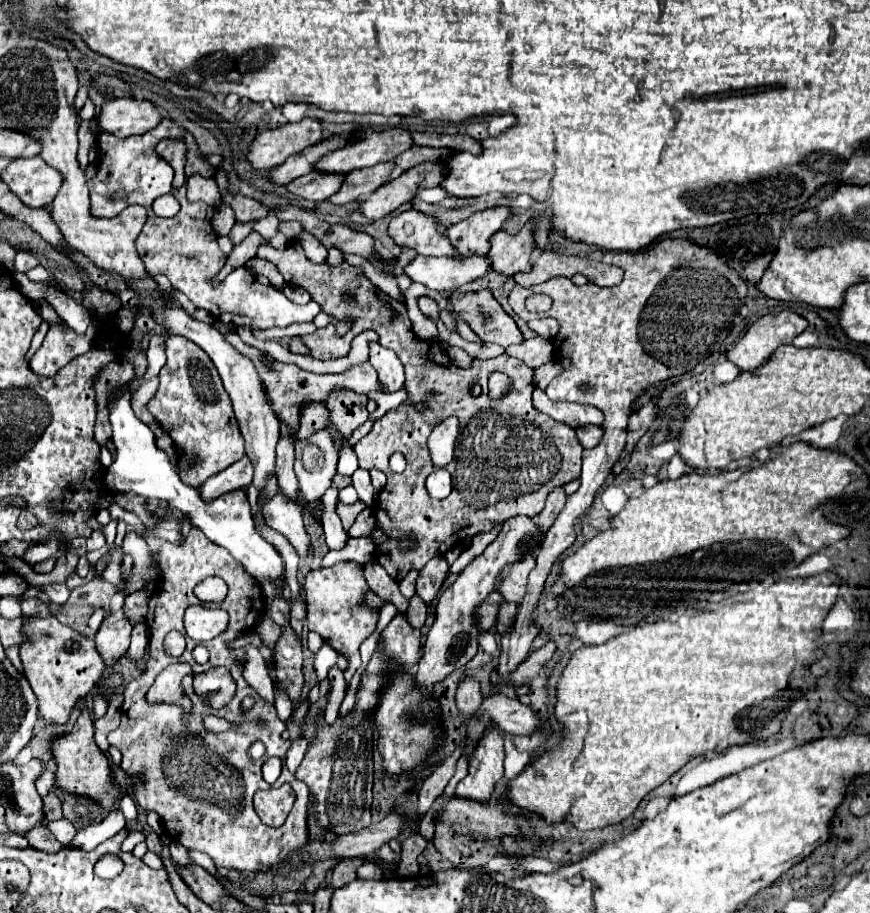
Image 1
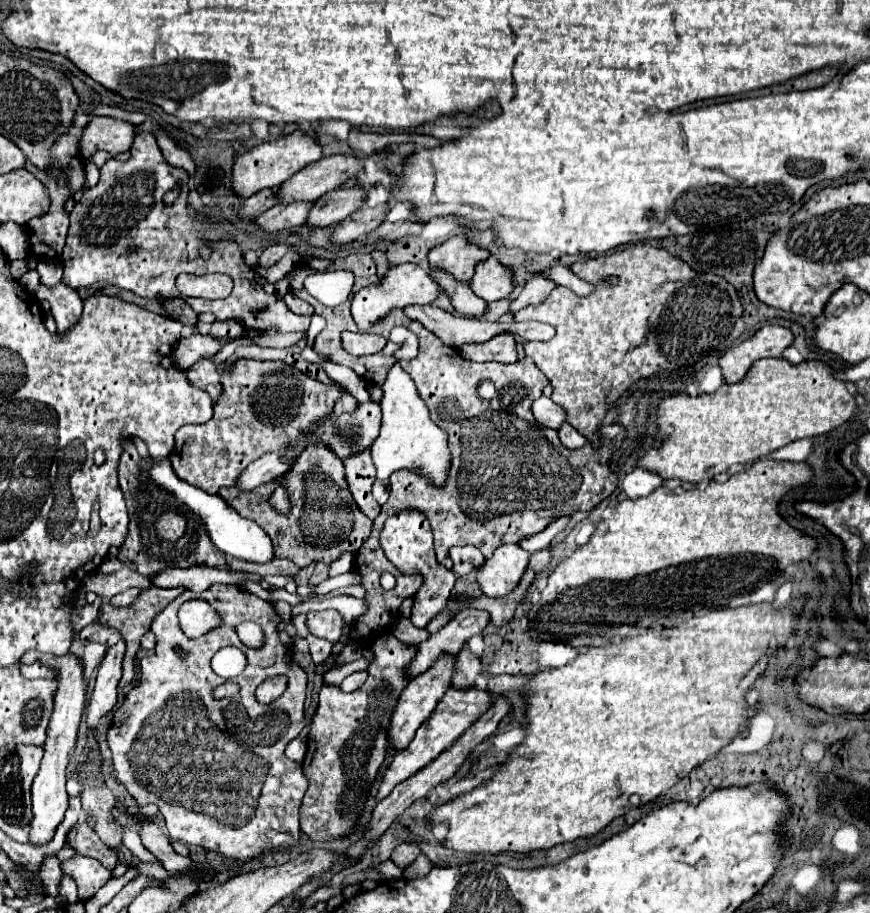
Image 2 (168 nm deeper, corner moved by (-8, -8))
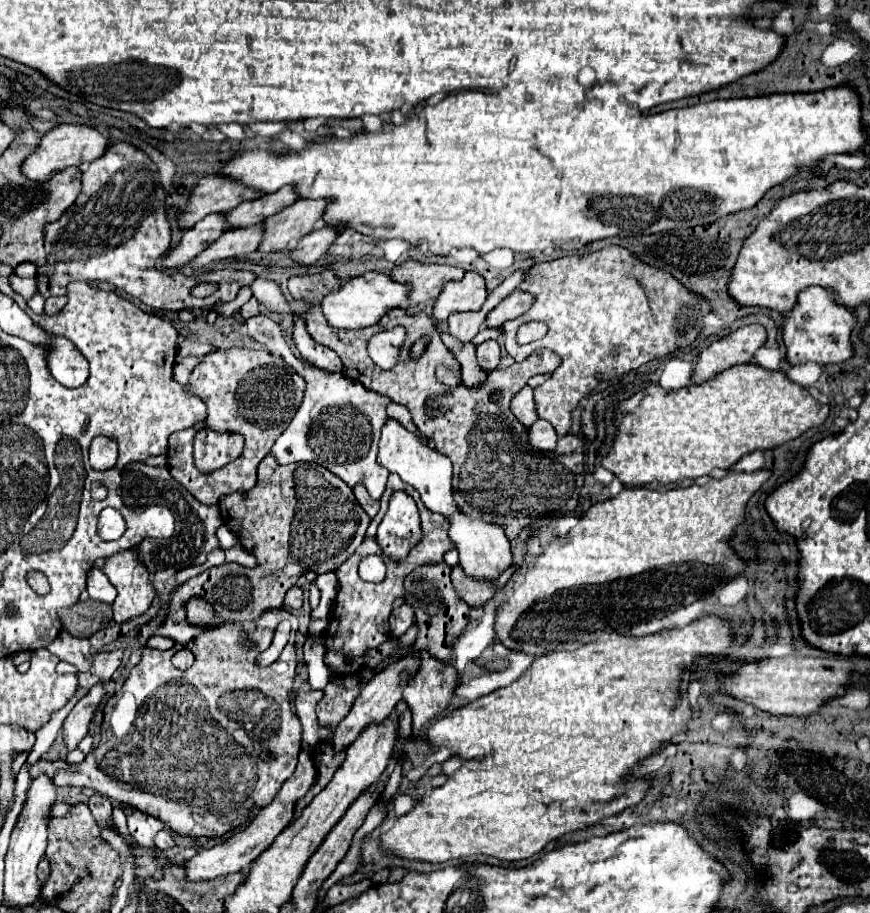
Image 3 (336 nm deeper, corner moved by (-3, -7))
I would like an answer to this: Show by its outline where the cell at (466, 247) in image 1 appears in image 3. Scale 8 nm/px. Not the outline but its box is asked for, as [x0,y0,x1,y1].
[391,258,465,304]

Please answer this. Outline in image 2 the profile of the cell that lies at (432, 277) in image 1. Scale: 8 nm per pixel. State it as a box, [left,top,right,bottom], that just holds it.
[350,263,440,331]

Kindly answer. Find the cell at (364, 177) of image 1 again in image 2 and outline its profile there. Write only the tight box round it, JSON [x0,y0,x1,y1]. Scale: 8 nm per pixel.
[306,189,364,227]

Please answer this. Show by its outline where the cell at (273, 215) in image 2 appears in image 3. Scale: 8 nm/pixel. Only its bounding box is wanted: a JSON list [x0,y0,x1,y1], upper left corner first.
[189,222,265,268]

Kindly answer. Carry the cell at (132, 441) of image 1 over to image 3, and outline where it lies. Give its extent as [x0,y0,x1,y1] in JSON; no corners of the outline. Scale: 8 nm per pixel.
[217,524,241,550]

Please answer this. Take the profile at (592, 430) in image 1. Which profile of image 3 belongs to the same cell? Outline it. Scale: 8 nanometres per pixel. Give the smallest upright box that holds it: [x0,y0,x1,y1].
[529,420,559,450]

